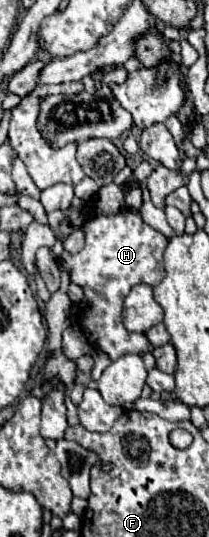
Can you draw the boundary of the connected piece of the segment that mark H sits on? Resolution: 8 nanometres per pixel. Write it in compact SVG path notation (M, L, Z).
M122 210L114 216L94 216L92 214L90 220L84 224L84 232L86 232L86 244L84 244L82 252L78 252L76 256L72 256L68 252L62 254L62 268L70 272L72 282L82 286L82 290L86 294L86 304L82 306L84 310L78 316L78 324L82 324L86 338L96 348L106 352L112 360L118 360L124 354L144 354L148 350L150 342L145 334L126 332L126 328L122 324L122 302L124 302L126 294L132 290L132 286L136 286L136 284L156 286L162 282L162 278L166 276L162 254L164 254L164 248L168 244L168 238L164 238L158 230L144 224L140 214L132 212L132 210Z

